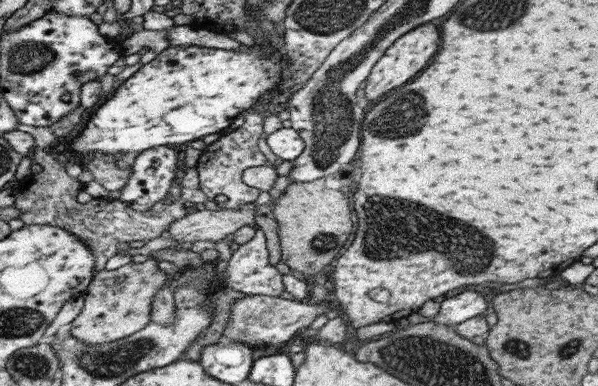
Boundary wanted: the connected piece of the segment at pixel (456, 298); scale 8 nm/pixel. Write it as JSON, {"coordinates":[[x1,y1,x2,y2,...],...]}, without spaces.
{"coordinates":[[464,290,440,302,438,312,430,317,433,323,454,327,466,318,480,315,488,303,474,290]]}

